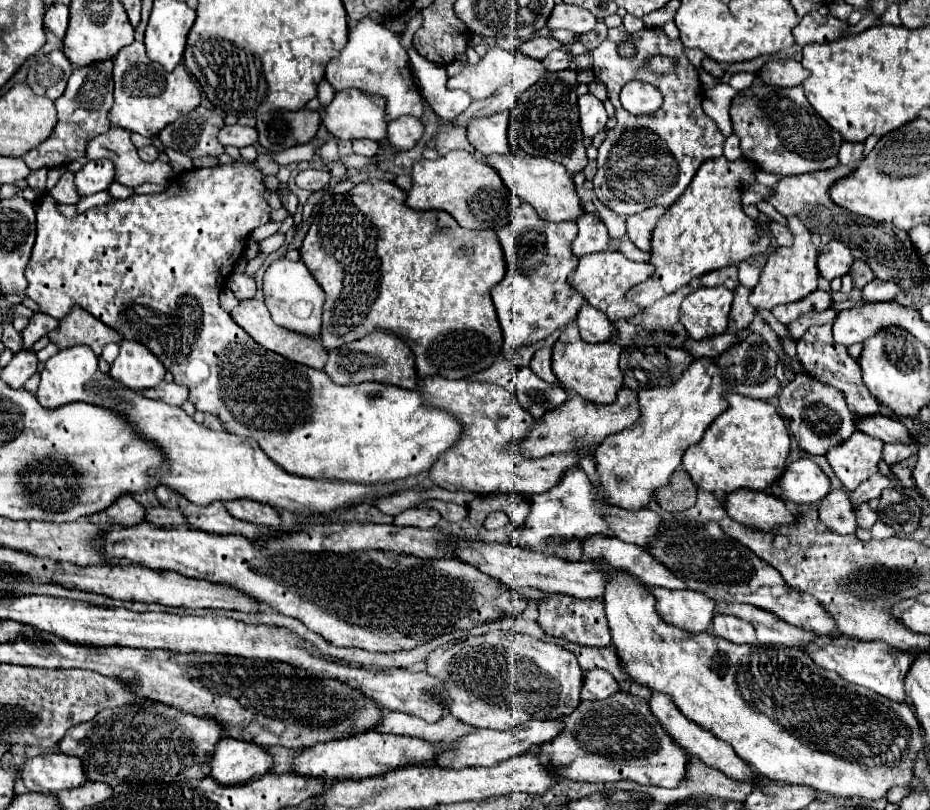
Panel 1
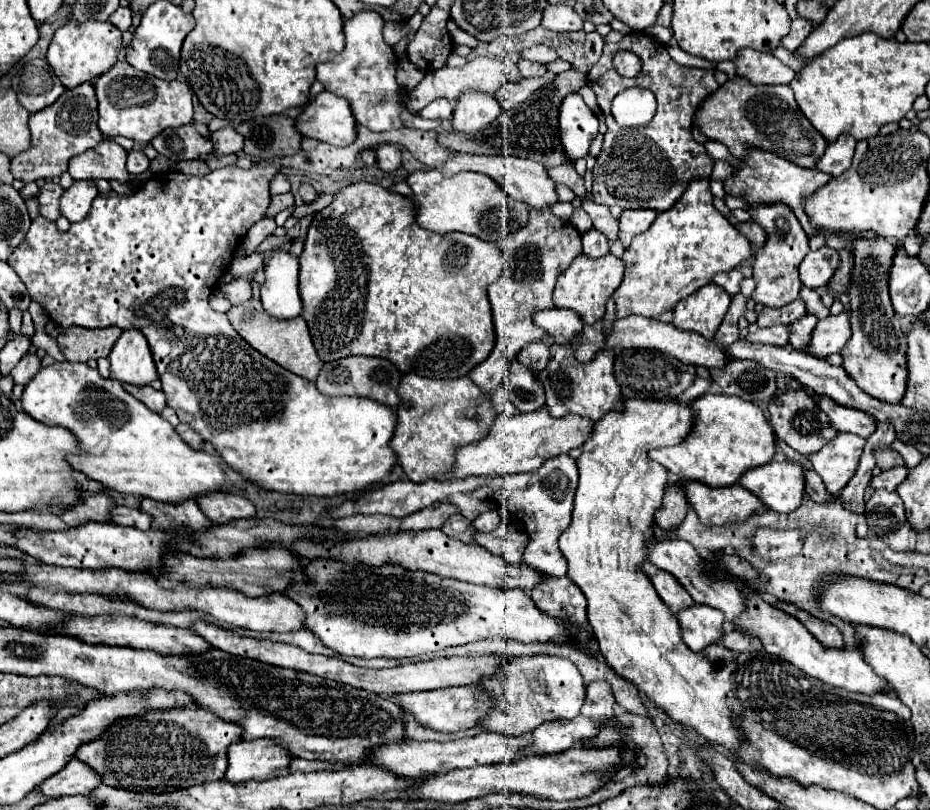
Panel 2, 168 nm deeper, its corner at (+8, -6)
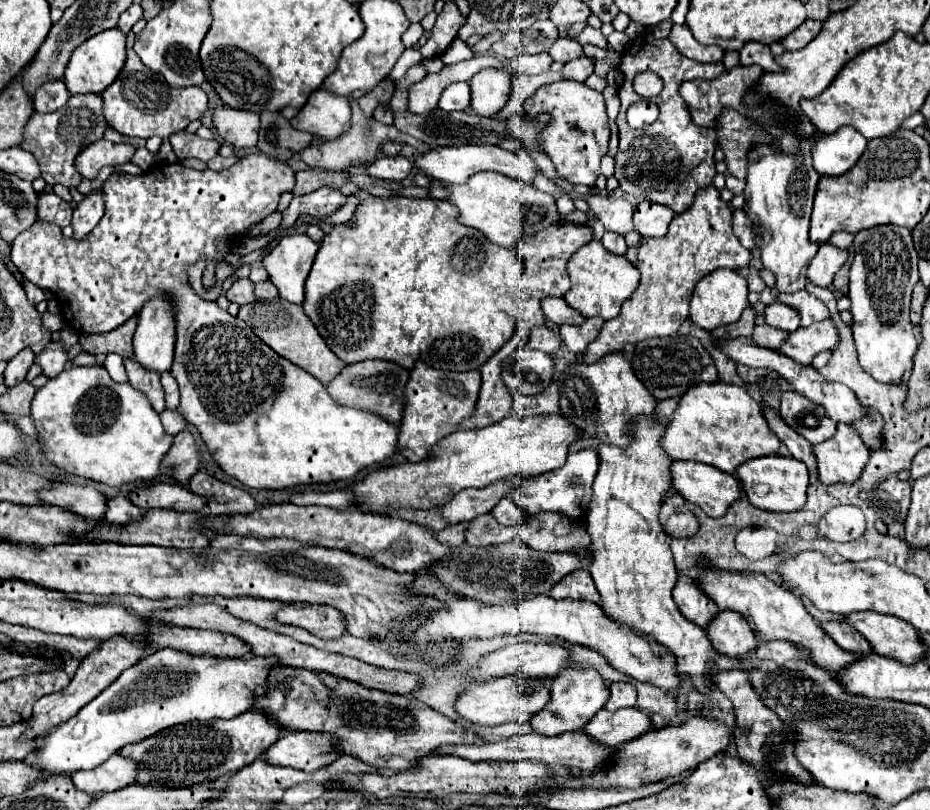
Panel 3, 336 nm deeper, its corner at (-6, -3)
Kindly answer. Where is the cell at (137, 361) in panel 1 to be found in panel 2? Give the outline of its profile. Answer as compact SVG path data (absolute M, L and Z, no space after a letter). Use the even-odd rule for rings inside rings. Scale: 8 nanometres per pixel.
M122 331L108 359L112 363L112 377L122 383L150 385L154 379L158 379L150 347L140 331Z

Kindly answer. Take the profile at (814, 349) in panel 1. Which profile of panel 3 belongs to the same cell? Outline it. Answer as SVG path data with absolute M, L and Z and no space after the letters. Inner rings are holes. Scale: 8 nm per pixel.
M800 290L800 292L794 292L794 294L780 294L778 300L794 306L798 312L800 312L800 318L802 318L802 326L810 326L814 322L820 322L820 320L826 320L830 314L828 314L828 308L816 300L816 296L808 294L806 290Z

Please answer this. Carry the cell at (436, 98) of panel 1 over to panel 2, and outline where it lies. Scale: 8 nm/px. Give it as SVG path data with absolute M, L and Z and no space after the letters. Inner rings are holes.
M434 99L432 103L428 103L420 115L426 117L426 119L438 119L438 121L446 121L452 117L452 111L454 111L454 103L448 101L448 99Z

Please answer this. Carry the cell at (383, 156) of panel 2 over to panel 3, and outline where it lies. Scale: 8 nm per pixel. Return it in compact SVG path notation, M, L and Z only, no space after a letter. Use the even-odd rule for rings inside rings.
M402 154L392 158L382 156L368 166L368 174L382 180L404 180L410 174L410 170L412 170L412 162Z

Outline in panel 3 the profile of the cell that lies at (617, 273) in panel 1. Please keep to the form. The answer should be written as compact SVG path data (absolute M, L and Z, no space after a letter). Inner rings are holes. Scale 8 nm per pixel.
M600 240L588 242L584 248L580 248L572 256L572 262L568 262L568 274L572 280L572 288L566 292L564 300L572 308L580 310L584 318L600 316L604 320L612 320L618 316L622 302L632 296L632 292L636 290L638 280L640 280L638 268L632 266L626 256L610 254L600 244Z

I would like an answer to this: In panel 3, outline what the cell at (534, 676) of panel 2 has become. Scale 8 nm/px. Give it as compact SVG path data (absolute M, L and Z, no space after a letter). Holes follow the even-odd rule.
M564 668L556 676L544 678L542 682L548 688L552 698L550 698L550 702L540 712L536 712L530 718L532 730L536 734L542 734L542 736L556 736L556 734L564 734L564 732L582 730L582 726L598 710L602 710L606 700L608 700L608 684L592 668L582 668L582 670L578 670L578 668Z

